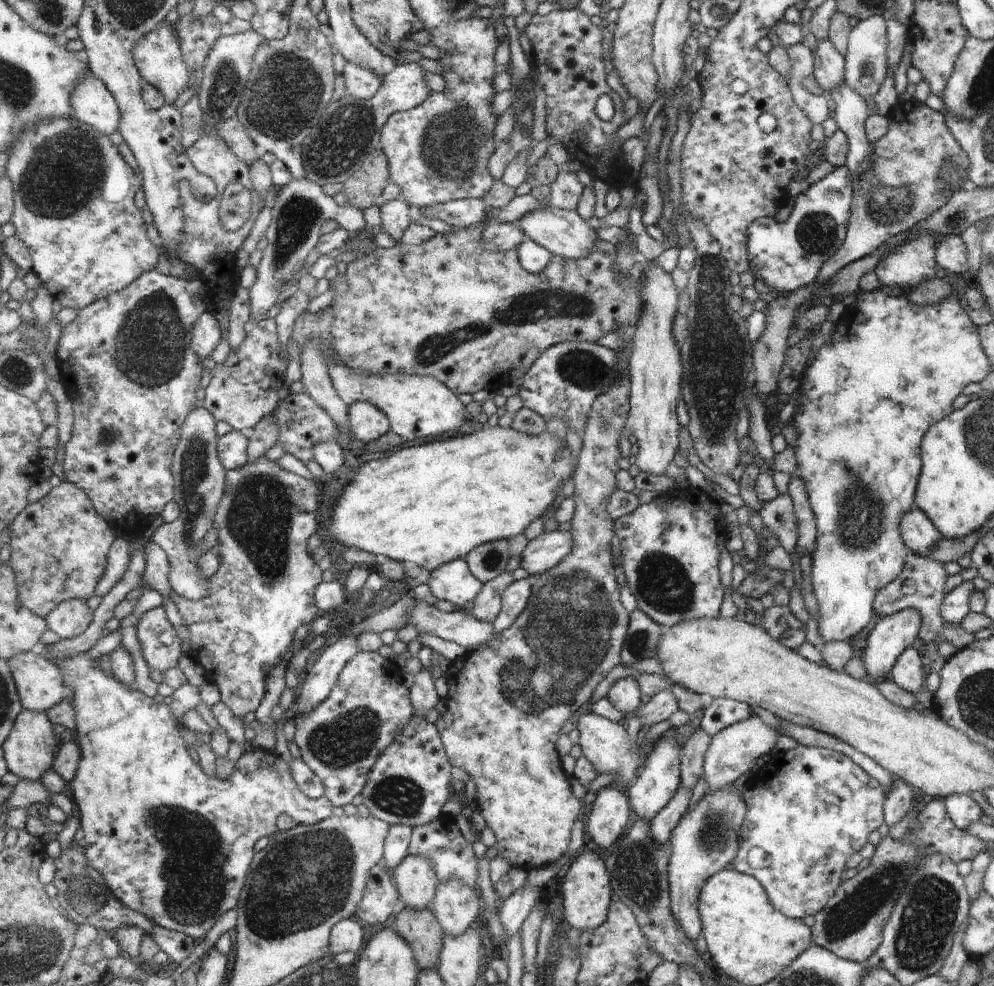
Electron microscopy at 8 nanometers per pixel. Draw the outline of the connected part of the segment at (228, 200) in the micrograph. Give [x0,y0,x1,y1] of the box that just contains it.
[217,182,251,232]

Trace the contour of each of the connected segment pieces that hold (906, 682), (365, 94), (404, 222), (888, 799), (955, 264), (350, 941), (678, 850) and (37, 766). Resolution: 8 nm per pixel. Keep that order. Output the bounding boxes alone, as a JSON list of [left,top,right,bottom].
[[888,646,926,694],[342,62,382,99],[380,198,413,243],[883,778,913,826],[935,235,967,277],[331,918,366,954],[669,785,747,942],[2,709,60,781]]

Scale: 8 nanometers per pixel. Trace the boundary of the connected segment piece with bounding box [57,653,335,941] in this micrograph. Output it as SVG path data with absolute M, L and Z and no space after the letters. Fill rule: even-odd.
M86 653L66 659L57 663L66 676L66 684L70 686L74 704L77 710L77 732L78 742L82 749L83 759L75 780L71 784L73 791L73 802L75 802L81 812L80 826L85 833L85 852L89 864L102 874L107 882L108 888L114 896L129 909L142 913L158 926L171 931L191 936L195 941L205 939L205 935L219 920L233 908L239 906L239 898L242 897L243 888L246 885L247 874L251 871L255 853L255 844L263 836L271 838L275 830L278 830L278 817L281 813L292 814L296 819L300 819L305 825L317 825L335 815L335 807L331 800L324 795L319 799L311 799L299 789L295 783L290 766L277 755L261 748L249 749L250 752L235 763L235 771L230 780L221 781L219 778L211 779L201 770L201 766L191 758L194 754L192 748L187 746L186 739L181 736L181 728L175 722L175 716L171 712L171 706L159 703L157 700L136 690L135 687L127 686L113 678L105 676L100 667L94 664L95 661L89 659ZM223 864L231 868L231 877L225 878L223 874Z

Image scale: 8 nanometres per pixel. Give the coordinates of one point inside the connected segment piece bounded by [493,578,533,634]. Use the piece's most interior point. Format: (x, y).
(516, 597)

